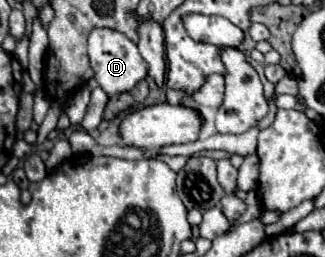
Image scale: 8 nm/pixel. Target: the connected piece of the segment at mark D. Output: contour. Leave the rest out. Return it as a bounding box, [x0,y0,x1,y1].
[88,29,148,97]

